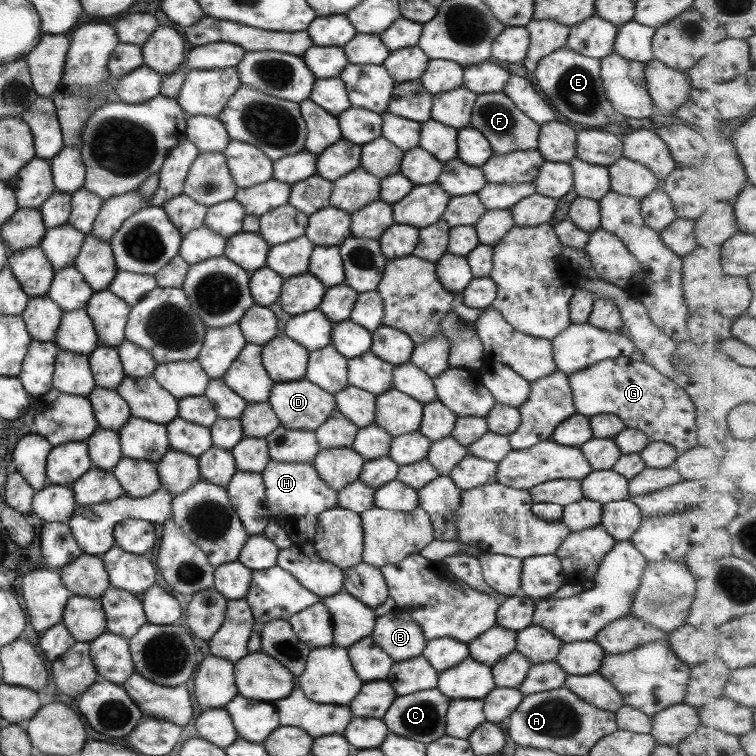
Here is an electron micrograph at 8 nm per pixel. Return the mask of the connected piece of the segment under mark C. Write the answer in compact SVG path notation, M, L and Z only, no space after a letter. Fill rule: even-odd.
M436 688L396 696L385 711L383 724L385 724L389 733L422 742L425 745L429 744L429 742L433 742L436 738L445 735L446 710L449 701L450 698L441 694Z

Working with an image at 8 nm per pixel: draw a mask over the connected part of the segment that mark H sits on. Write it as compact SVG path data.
M269 461L260 472L271 520L287 533L293 544L308 547L315 536L317 516L337 505L337 494L321 481L312 463Z

